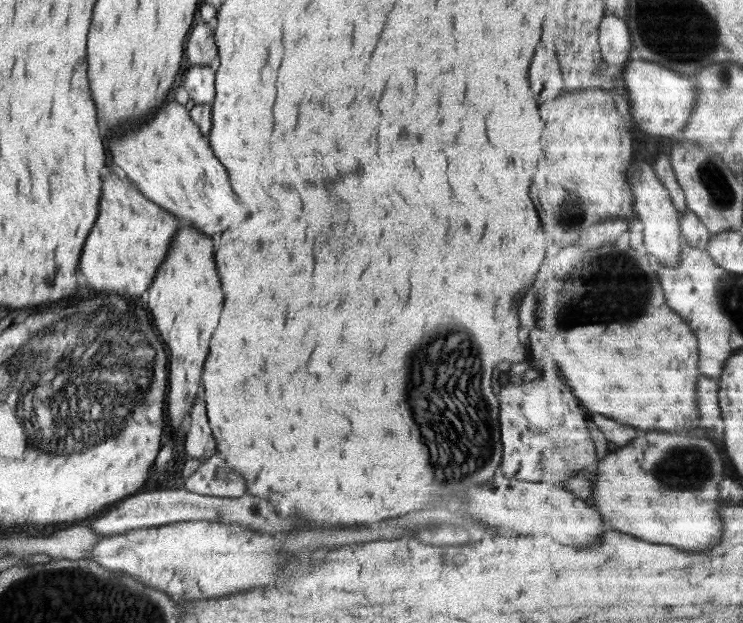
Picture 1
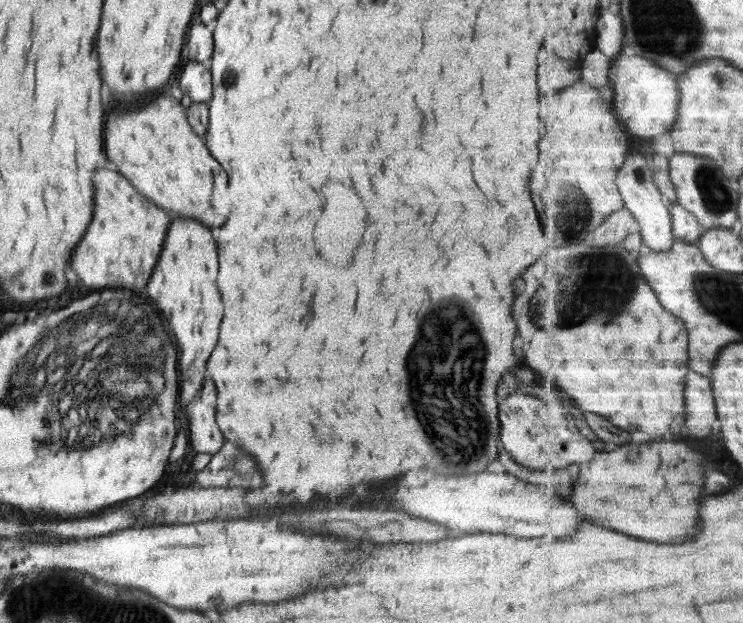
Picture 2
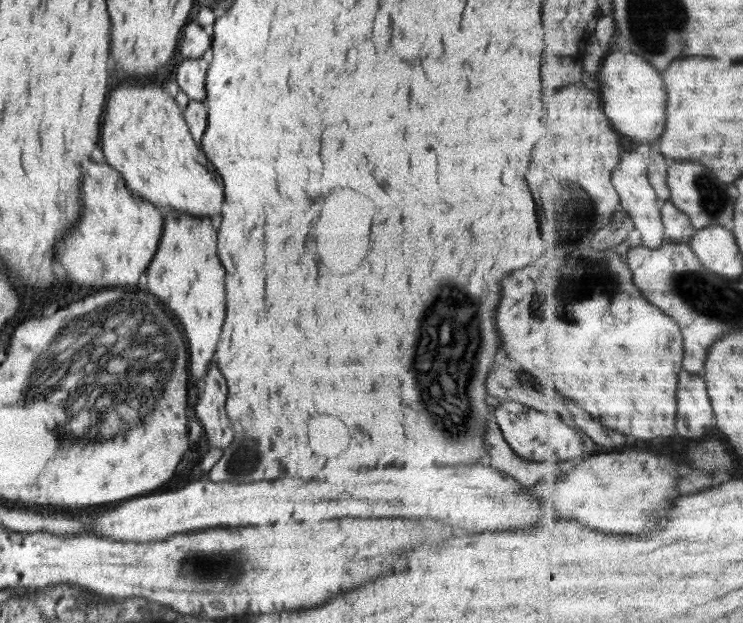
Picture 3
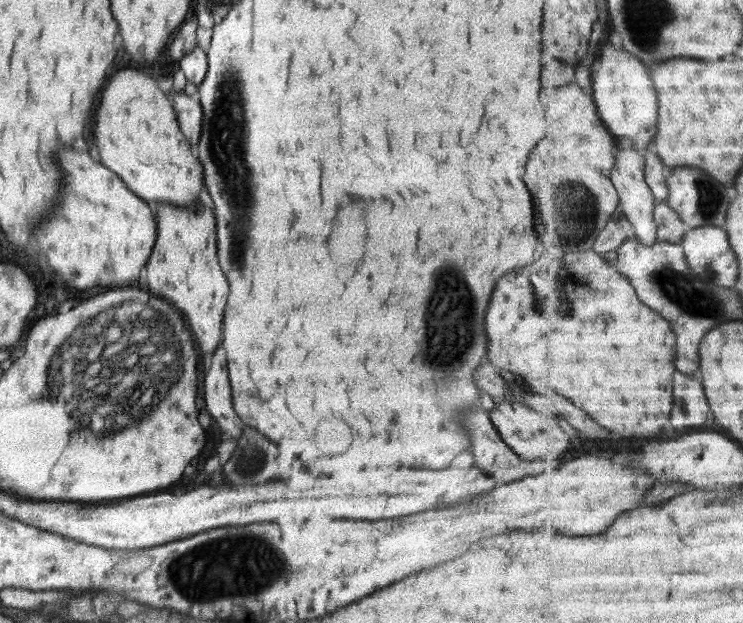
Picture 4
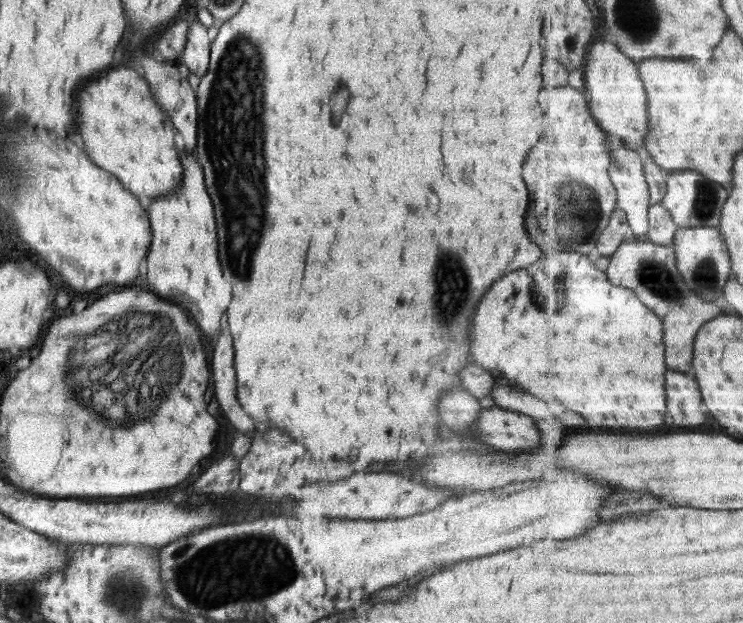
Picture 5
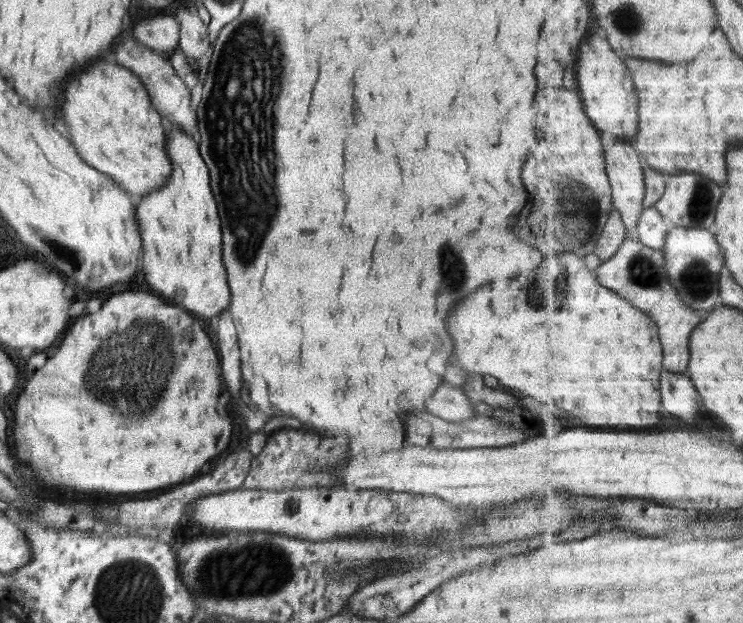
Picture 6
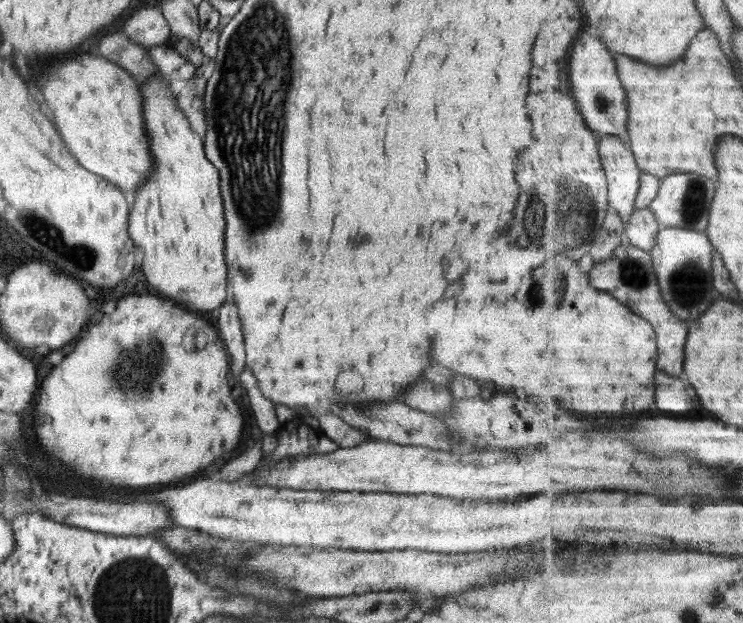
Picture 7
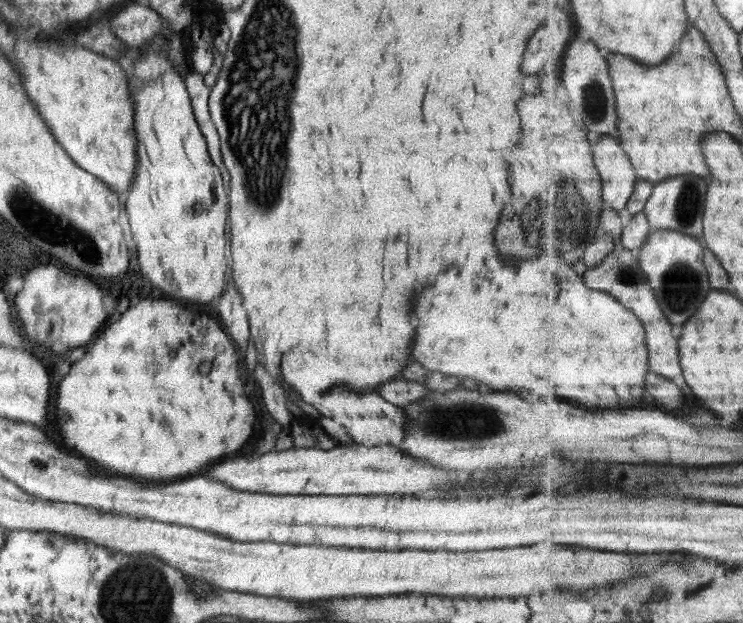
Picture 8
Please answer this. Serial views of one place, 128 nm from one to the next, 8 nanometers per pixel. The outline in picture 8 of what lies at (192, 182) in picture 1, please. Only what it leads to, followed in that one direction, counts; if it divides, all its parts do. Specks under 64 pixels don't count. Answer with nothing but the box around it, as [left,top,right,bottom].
[16,32,136,194]

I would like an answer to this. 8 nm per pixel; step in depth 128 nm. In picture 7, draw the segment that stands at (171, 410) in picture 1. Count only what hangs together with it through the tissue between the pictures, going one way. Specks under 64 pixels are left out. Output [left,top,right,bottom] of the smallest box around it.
[128,74,228,310]

